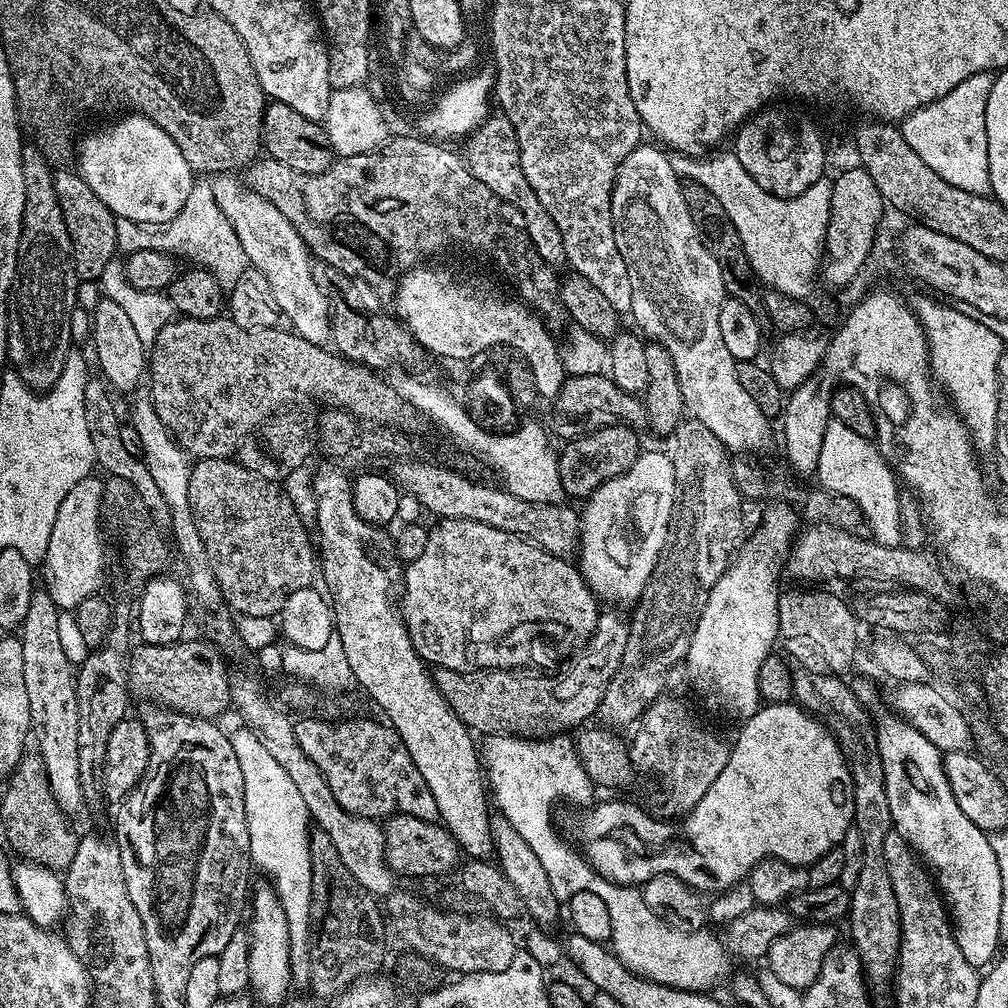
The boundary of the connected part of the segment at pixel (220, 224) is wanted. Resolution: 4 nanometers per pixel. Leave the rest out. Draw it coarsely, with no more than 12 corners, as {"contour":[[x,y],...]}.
{"contour":[[206,179],[170,222],[114,228],[121,253],[167,252],[179,258],[184,240],[236,244],[230,222]]}

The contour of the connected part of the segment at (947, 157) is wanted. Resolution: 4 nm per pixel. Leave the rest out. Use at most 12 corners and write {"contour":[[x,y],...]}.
{"contour":[[989,73],[960,83],[935,103],[940,130],[984,152],[918,152],[940,178],[987,195],[991,137]]}

